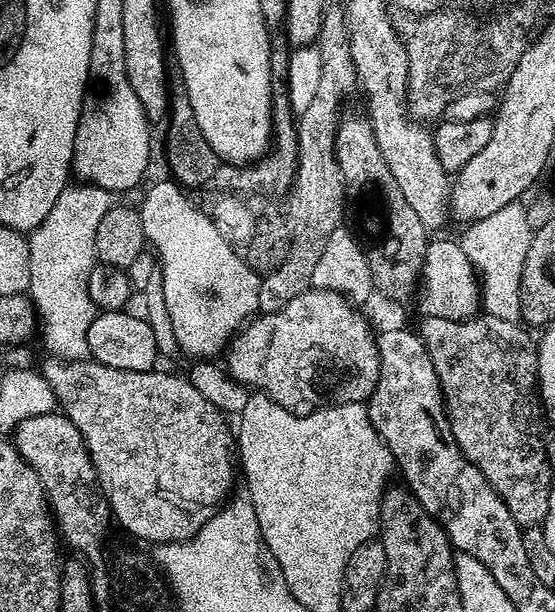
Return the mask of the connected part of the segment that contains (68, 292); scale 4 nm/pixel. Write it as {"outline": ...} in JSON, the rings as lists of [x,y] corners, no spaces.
{"outline":[[[70,185],[59,193],[51,213],[43,217],[34,231],[28,232],[27,294],[37,309],[39,339],[45,342],[52,358],[81,361],[89,355],[87,333],[98,314],[87,289],[91,269],[97,263],[95,232],[99,230],[99,221],[114,205],[114,192],[92,185]]]}

